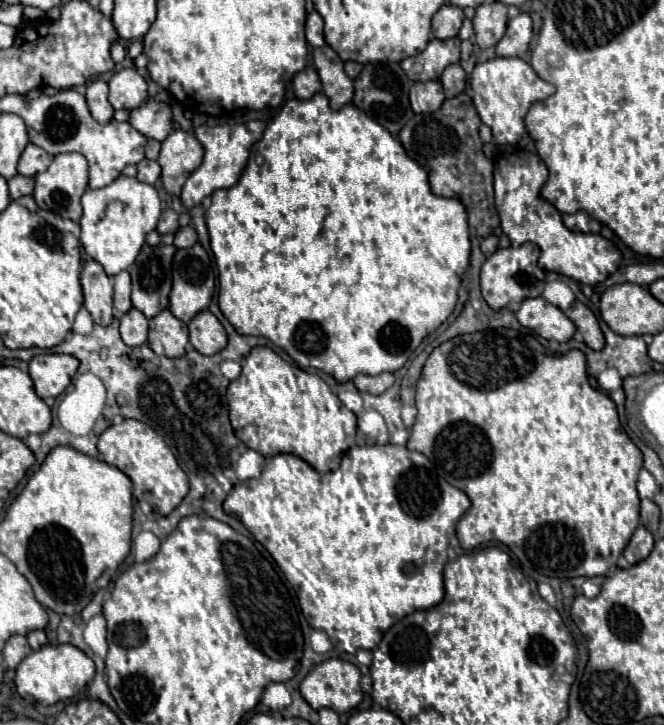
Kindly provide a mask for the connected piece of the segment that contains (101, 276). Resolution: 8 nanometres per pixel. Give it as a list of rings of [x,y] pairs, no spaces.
[[[92,259],[84,265],[80,279],[84,289],[84,307],[92,315],[94,323],[102,327],[110,325],[114,319],[112,279],[102,271],[102,265]]]

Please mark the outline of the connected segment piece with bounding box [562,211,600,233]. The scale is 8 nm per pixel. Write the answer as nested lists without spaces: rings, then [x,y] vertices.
[[[584,211],[574,214],[564,214],[562,216],[563,223],[567,227],[567,219],[574,219],[574,223],[578,223],[578,227],[580,227],[580,231],[584,231],[584,233],[598,233],[600,231],[600,225],[596,223],[596,220],[590,218]]]

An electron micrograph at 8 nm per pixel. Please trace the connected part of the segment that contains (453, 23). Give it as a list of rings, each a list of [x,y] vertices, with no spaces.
[[[442,5],[434,19],[432,19],[432,33],[434,37],[438,39],[450,39],[450,37],[456,37],[460,27],[462,27],[462,9],[460,7],[454,7],[454,5]]]

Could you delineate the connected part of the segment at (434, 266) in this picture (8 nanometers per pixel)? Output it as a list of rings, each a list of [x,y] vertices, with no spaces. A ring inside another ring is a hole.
[[[318,93],[314,95],[312,99],[290,99],[282,105],[282,109],[276,113],[276,117],[268,123],[266,131],[264,131],[264,137],[254,145],[252,149],[252,155],[250,155],[250,161],[248,161],[248,167],[246,171],[242,173],[240,181],[230,187],[230,189],[218,189],[212,193],[212,203],[206,211],[206,225],[208,225],[208,233],[210,233],[210,247],[214,251],[214,257],[216,257],[216,263],[218,263],[218,279],[220,279],[220,295],[218,295],[218,305],[224,313],[224,317],[236,327],[236,331],[240,335],[260,335],[260,337],[266,337],[270,339],[276,347],[280,347],[282,351],[286,351],[290,355],[290,359],[294,363],[298,363],[300,367],[314,367],[314,369],[320,369],[328,375],[332,375],[338,383],[346,383],[350,379],[354,379],[358,373],[364,373],[364,375],[380,375],[380,373],[394,373],[398,371],[400,367],[404,367],[404,363],[408,361],[408,357],[418,349],[418,345],[422,343],[422,339],[426,335],[430,335],[434,329],[438,329],[454,311],[456,307],[456,301],[458,301],[458,287],[460,287],[460,273],[464,277],[464,273],[468,271],[470,267],[470,231],[468,231],[468,215],[466,215],[466,207],[458,201],[458,199],[446,199],[446,197],[438,197],[430,191],[430,185],[428,185],[428,173],[424,167],[420,167],[418,161],[414,161],[412,157],[406,155],[404,147],[400,141],[394,141],[394,137],[380,125],[380,123],[374,123],[364,111],[358,111],[358,107],[354,107],[352,103],[348,103],[346,107],[342,107],[342,111],[332,111],[330,105],[328,105],[328,99],[324,93]],[[256,157],[262,157],[262,161],[258,163]]]

